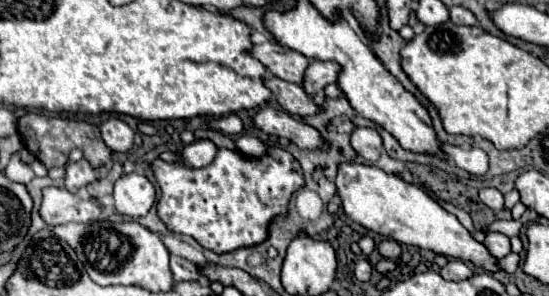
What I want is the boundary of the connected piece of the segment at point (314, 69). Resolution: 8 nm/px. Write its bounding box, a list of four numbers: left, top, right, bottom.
[301,60,339,96]

